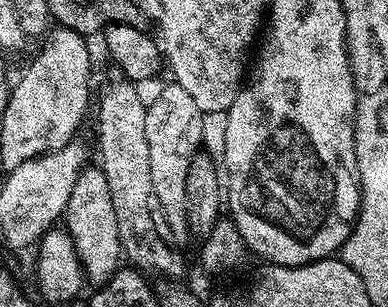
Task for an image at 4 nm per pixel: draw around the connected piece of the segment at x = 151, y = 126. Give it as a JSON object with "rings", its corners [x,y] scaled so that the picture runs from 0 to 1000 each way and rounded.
{"rings":[[[433,270],[433,283],[412,290],[399,326],[379,336],[374,459],[384,459],[384,554],[394,564],[394,616],[405,625],[405,655],[415,655],[415,694],[425,694],[425,720],[436,720],[436,746],[454,792],[472,798],[487,779],[477,707],[477,573],[487,567],[487,524],[497,524],[518,485],[526,362],[508,355],[508,329],[497,329],[497,316],[487,316],[487,303],[477,303],[461,270]]]}

